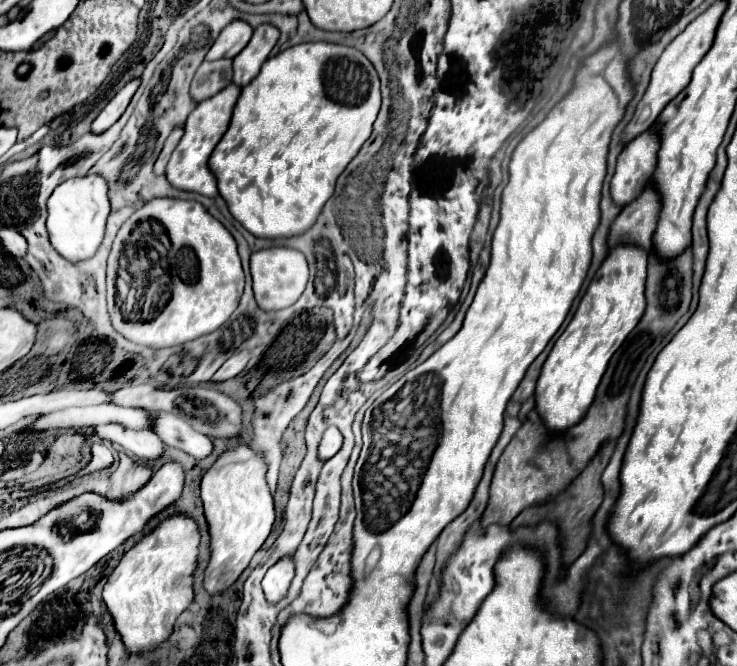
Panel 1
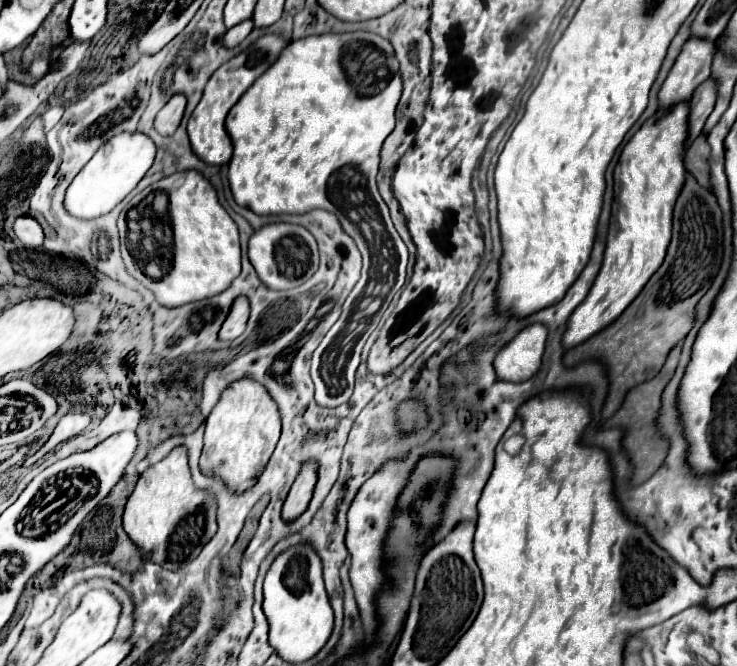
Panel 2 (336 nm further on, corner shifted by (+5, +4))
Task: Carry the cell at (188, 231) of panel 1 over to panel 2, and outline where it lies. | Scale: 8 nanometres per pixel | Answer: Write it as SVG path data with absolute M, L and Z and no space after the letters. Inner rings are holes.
M185 170L175 172L147 188L147 192L155 190L163 190L169 196L173 232L172 262L171 269L161 280L143 276L145 286L155 292L163 306L205 300L223 292L239 276L241 248L237 224L219 204L215 188L201 172Z

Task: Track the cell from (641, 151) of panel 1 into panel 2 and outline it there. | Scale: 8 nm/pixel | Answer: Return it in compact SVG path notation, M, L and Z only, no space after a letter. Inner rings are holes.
M689 38L683 44L683 50L671 68L663 88L659 92L659 106L671 106L683 100L689 100L693 90L711 76L711 62L715 56L715 42L705 38Z

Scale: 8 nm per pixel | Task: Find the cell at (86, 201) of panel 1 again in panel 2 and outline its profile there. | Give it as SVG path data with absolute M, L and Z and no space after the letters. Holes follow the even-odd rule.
M121 132L109 138L67 188L65 194L67 212L83 220L91 220L111 212L153 166L155 152L157 152L155 142L141 132Z

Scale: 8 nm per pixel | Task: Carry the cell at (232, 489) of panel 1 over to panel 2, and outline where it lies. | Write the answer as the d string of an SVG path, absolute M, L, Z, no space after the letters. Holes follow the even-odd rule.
M257 380L231 382L215 404L205 426L205 446L201 454L201 470L219 474L225 484L237 492L251 488L271 458L281 432L281 416L277 402L269 390Z

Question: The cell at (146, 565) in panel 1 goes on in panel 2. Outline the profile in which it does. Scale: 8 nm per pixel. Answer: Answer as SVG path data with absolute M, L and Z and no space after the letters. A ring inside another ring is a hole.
M177 446L161 462L141 472L123 514L123 528L133 544L149 552L151 560L167 570L179 570L187 564L217 532L217 500L193 484L187 458L187 448Z

